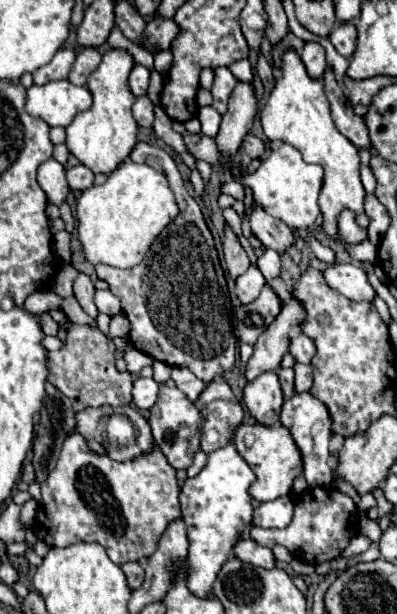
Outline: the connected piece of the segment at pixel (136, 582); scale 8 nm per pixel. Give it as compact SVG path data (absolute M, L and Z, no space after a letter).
M127 562L127 564L123 564L121 566L121 570L125 572L125 576L127 576L127 584L129 584L129 588L139 588L141 584L143 584L143 576L145 576L145 572L143 572L143 566L139 564L139 562Z

